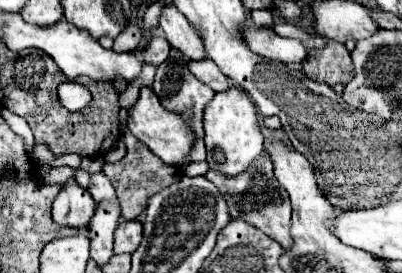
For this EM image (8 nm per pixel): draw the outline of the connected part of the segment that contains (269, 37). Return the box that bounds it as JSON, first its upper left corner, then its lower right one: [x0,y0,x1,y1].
[242,26,308,64]

